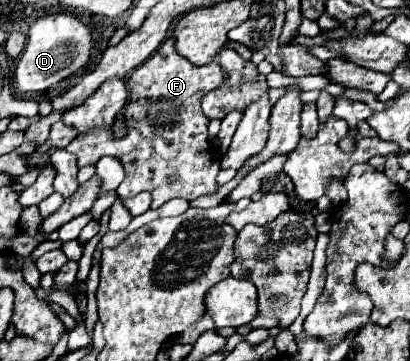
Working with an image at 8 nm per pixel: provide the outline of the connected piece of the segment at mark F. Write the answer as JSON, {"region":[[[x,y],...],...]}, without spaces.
{"region":[[[168,38],[128,78],[128,102],[122,110],[126,134],[116,138],[112,126],[94,128],[80,134],[80,138],[76,136],[66,148],[78,156],[78,166],[86,166],[88,156],[108,154],[118,158],[126,172],[124,182],[118,186],[118,194],[126,198],[149,190],[152,209],[173,198],[191,202],[198,196],[214,194],[220,188],[216,176],[220,172],[222,154],[216,154],[210,146],[208,118],[200,110],[200,98],[216,88],[218,80],[224,80],[224,74],[216,62],[194,66],[176,54],[174,40]]]}

